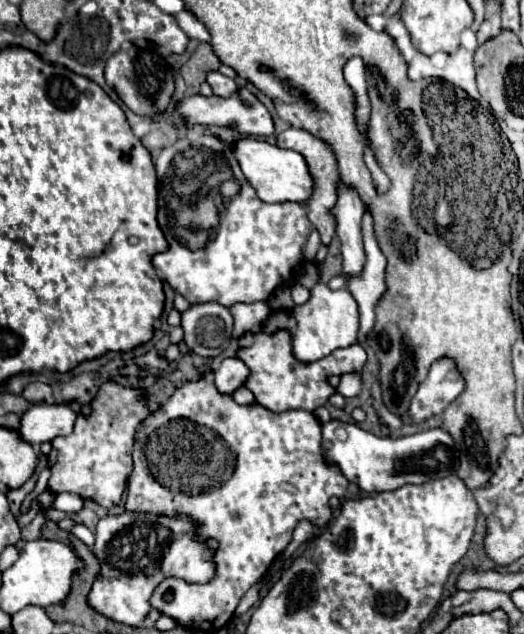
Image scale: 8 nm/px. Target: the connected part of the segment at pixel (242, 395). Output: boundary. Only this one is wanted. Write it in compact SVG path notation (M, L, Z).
M240 388L240 390L236 390L234 394L232 394L232 398L234 398L234 402L236 404L242 404L242 406L254 406L256 404L256 400L254 400L254 394L248 390L248 388Z

